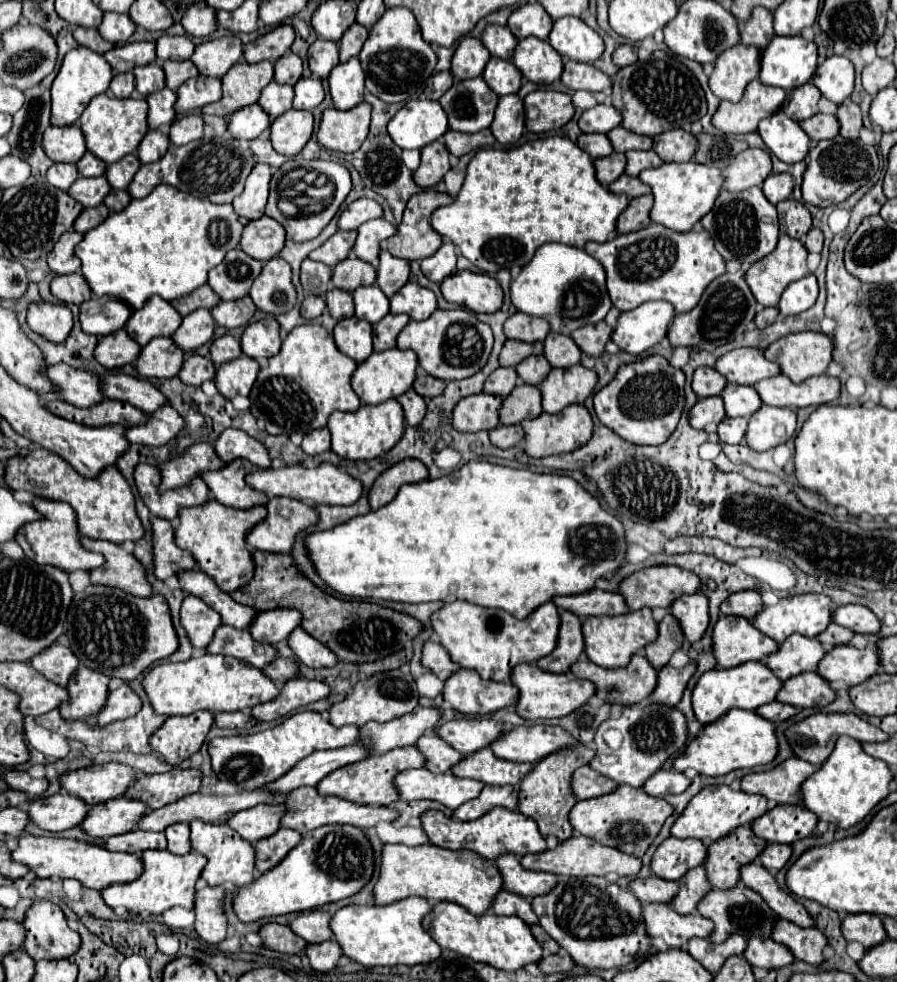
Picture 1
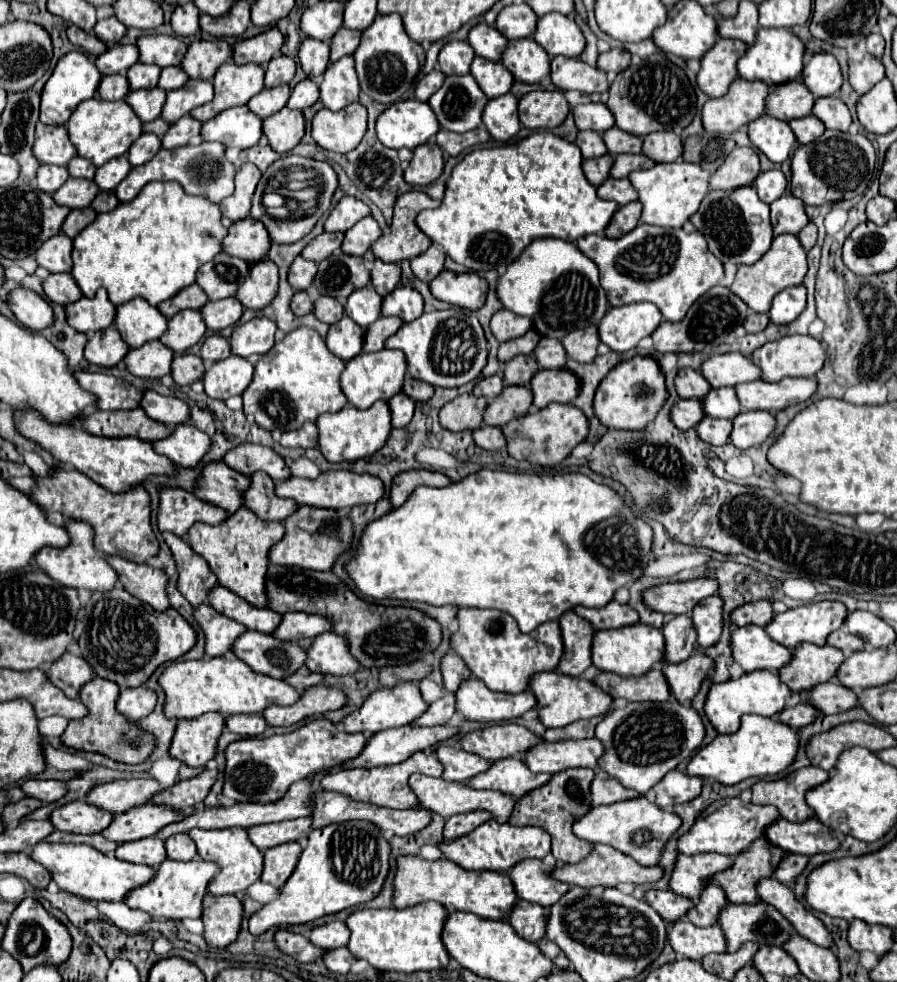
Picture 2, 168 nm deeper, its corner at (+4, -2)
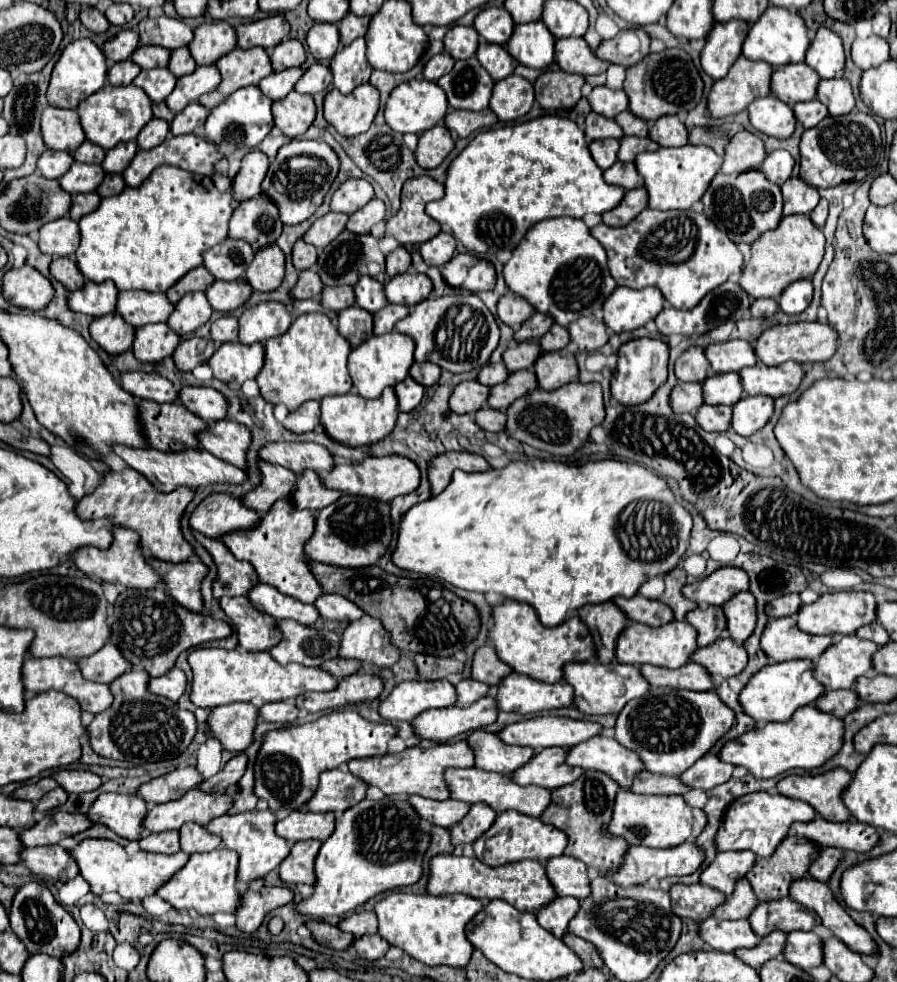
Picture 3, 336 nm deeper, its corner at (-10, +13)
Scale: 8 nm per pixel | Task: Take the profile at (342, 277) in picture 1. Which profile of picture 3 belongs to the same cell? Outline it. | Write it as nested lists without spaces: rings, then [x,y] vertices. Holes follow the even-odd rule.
[[[342,231],[328,247],[318,251],[318,275],[324,285],[356,285],[368,273],[366,265],[376,261],[384,265],[384,255],[372,235]]]

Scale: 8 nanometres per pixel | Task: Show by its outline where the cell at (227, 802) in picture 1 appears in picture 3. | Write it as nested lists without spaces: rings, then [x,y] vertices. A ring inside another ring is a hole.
[[[328,769],[322,773],[318,781],[318,789],[314,791],[314,797],[306,805],[302,805],[304,811],[346,811],[348,807],[356,805],[358,801],[364,799],[368,785],[354,777],[350,771],[340,771],[340,769]]]

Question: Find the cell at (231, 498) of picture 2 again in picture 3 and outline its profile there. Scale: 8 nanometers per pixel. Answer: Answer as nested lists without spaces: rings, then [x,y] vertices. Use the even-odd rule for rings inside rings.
[[[258,461],[258,469],[260,469],[260,483],[252,491],[248,491],[242,497],[242,501],[250,509],[266,513],[276,499],[288,497],[292,493],[296,475],[280,465],[266,461]]]

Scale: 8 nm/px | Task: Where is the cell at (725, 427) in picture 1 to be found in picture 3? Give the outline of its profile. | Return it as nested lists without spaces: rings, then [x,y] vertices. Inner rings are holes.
[[[702,405],[696,413],[696,421],[704,431],[728,431],[730,429],[730,413],[728,405]]]

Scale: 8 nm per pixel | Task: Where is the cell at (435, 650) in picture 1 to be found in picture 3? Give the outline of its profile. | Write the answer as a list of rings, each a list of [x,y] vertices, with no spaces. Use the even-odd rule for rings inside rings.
[[[484,645],[476,649],[472,659],[472,679],[478,679],[486,685],[496,685],[502,677],[512,673],[510,667],[506,667],[498,657],[492,645]]]

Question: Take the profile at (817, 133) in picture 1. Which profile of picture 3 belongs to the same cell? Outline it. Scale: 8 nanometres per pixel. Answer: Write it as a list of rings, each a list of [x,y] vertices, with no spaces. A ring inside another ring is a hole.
[[[814,99],[814,101],[806,101],[806,103],[794,105],[794,115],[796,115],[798,123],[804,125],[804,129],[812,129],[828,115],[828,109],[826,109],[826,105],[818,103]]]

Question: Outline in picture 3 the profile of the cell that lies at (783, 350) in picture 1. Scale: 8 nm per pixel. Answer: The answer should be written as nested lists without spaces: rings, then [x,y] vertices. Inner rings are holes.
[[[814,321],[814,323],[794,323],[794,325],[770,327],[758,337],[754,349],[758,353],[758,359],[764,365],[776,367],[788,359],[804,365],[804,363],[818,363],[818,361],[830,359],[836,353],[836,341],[838,341],[838,333],[830,325],[822,325]]]

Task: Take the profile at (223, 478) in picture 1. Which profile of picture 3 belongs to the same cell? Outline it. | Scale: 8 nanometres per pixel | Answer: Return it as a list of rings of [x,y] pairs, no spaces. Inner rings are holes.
[[[306,471],[296,477],[292,501],[298,509],[320,511],[322,507],[334,503],[340,495],[342,495],[340,491],[332,491],[320,485],[320,477],[314,471]]]

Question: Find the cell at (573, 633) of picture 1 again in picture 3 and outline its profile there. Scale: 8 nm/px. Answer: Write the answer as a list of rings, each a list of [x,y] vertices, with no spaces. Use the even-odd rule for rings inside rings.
[[[606,601],[606,605],[584,605],[582,609],[578,609],[578,615],[588,625],[590,635],[594,637],[598,661],[614,661],[614,643],[620,631],[626,627],[628,617],[612,601]]]

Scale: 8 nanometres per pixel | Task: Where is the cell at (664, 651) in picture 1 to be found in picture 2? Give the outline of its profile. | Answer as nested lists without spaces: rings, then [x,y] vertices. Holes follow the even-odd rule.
[[[674,616],[664,624],[666,662],[684,662],[696,648],[696,628],[690,616]]]

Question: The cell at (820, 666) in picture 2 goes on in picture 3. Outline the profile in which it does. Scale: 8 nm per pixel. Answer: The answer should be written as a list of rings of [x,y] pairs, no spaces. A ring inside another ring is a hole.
[[[854,635],[836,637],[834,645],[822,653],[814,667],[814,679],[826,689],[852,689],[856,677],[872,675],[872,653],[878,649],[872,641]]]

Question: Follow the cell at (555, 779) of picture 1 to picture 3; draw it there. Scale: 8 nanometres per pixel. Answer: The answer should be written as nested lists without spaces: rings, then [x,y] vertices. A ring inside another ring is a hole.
[[[586,769],[584,777],[578,777],[578,781],[564,785],[562,789],[550,791],[552,801],[546,807],[546,813],[542,813],[540,817],[544,823],[562,829],[568,835],[568,845],[564,849],[564,855],[576,857],[584,861],[588,867],[596,867],[600,875],[606,875],[608,871],[616,869],[622,863],[622,855],[628,849],[628,843],[622,837],[614,837],[606,831],[618,789],[620,785],[612,777],[606,777],[606,773],[598,773],[596,769]]]

